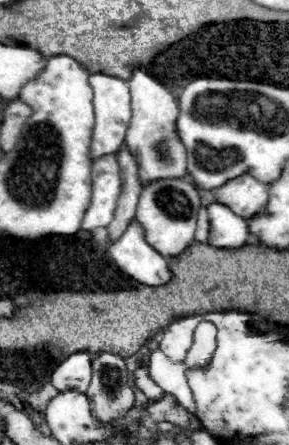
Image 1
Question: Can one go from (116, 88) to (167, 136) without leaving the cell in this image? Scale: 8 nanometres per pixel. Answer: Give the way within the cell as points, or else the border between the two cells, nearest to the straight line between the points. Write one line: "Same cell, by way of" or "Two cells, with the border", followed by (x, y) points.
Two cells, with the border (124, 145), (126, 131), (128, 130), (132, 118), (132, 108), (130, 105), (130, 90), (129, 85), (127, 84), (127, 79)

